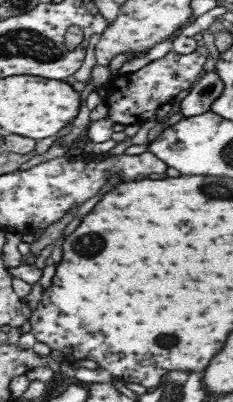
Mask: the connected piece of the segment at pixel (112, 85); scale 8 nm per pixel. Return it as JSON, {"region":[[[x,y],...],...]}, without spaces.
{"region":[[[198,46],[194,53],[190,55],[180,55],[171,51],[166,53],[161,59],[156,59],[146,67],[109,79],[103,86],[106,95],[103,97],[106,103],[107,114],[103,119],[90,123],[84,135],[84,140],[94,143],[102,143],[111,139],[114,126],[141,125],[152,117],[162,113],[168,107],[180,91],[191,88],[204,74],[204,63],[208,59],[208,51],[205,46]]]}

